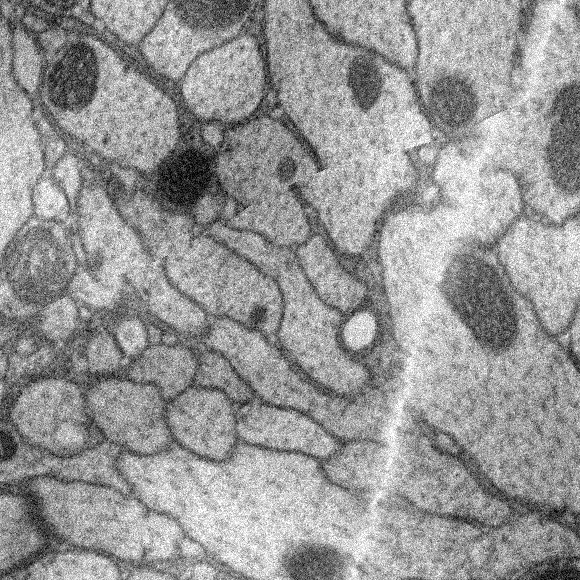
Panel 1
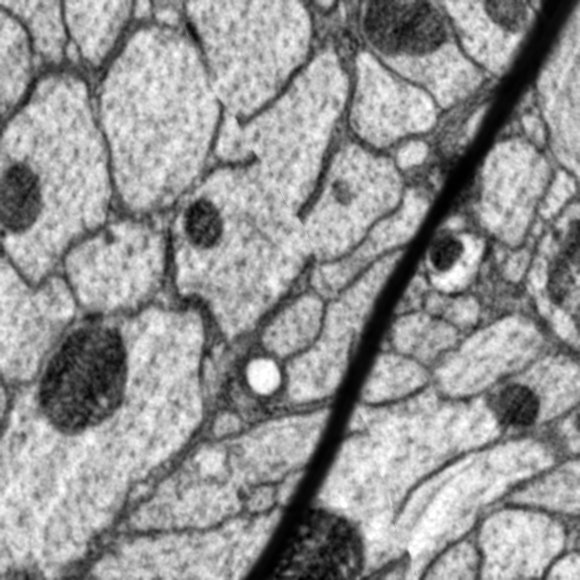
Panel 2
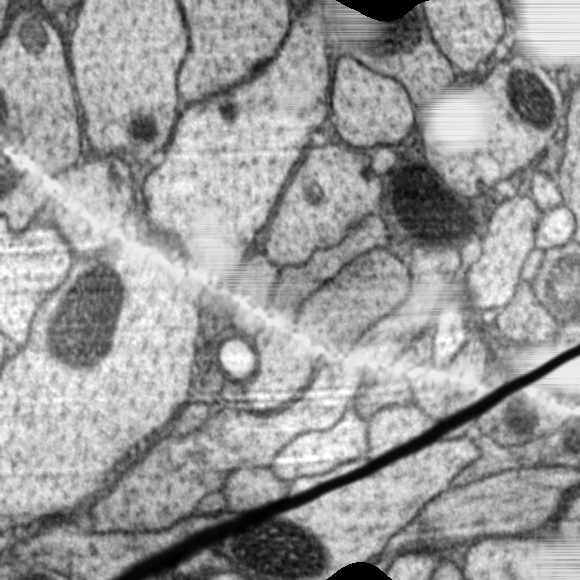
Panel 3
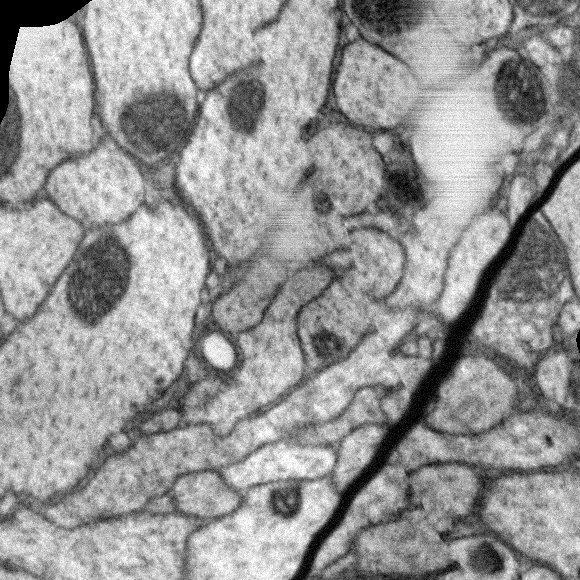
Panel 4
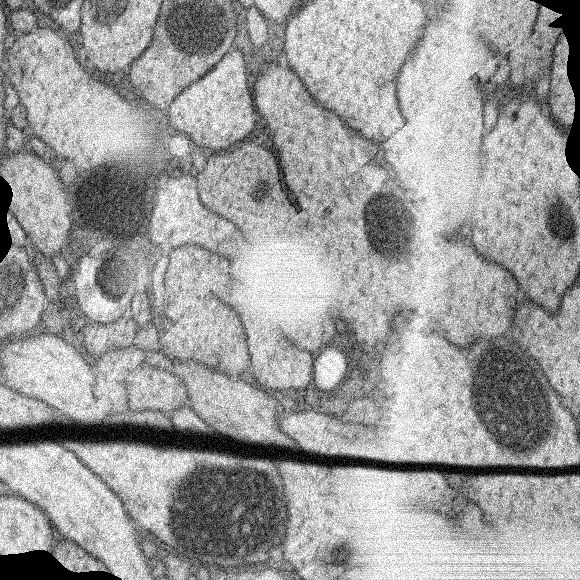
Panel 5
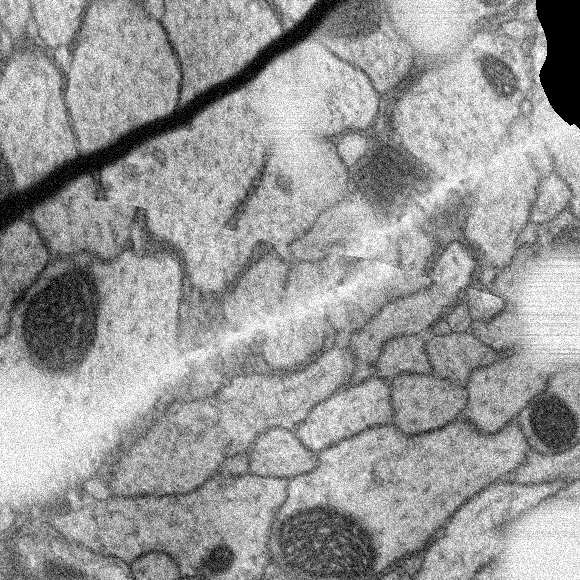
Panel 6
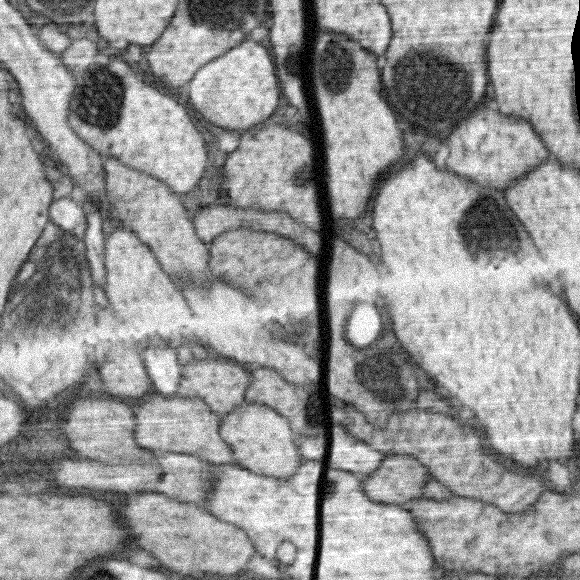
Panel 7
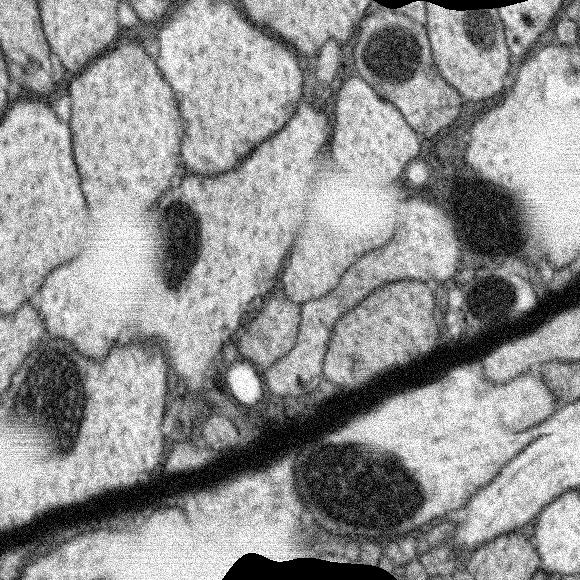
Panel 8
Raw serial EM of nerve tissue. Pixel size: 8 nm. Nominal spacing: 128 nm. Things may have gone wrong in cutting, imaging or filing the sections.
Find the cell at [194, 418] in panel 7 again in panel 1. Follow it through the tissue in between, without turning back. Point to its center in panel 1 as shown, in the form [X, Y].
[129, 414]

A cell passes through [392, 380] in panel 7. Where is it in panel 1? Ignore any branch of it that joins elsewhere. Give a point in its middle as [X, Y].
[309, 333]

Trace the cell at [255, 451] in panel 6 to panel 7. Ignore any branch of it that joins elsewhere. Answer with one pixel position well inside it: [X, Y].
[396, 480]

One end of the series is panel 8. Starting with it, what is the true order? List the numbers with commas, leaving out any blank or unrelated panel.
8, 5, 2, 6, 3, 1, 4, 7

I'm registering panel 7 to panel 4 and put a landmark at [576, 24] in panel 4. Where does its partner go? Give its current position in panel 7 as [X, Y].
[30, 27]

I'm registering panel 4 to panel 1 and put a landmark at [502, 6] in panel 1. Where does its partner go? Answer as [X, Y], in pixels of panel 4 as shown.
[106, 40]

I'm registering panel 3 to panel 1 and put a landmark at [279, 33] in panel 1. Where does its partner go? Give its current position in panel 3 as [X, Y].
[313, 52]

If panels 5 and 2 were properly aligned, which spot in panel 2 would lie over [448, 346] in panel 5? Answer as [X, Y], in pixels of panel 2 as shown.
[140, 345]

